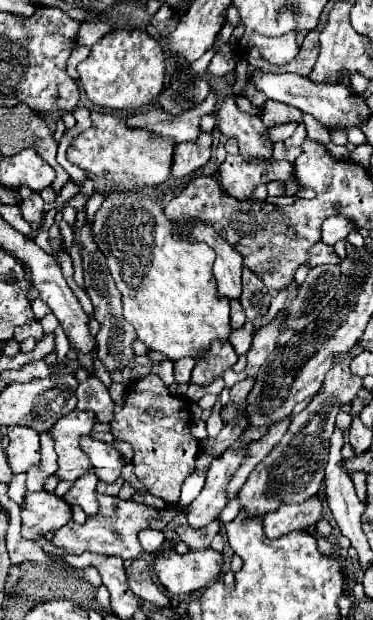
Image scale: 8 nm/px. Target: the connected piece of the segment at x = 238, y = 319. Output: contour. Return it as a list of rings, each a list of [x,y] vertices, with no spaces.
[[[233,299],[233,301],[229,301],[229,305],[231,305],[231,329],[243,327],[243,323],[245,323],[245,313],[243,313],[241,303],[239,303],[237,299]]]

